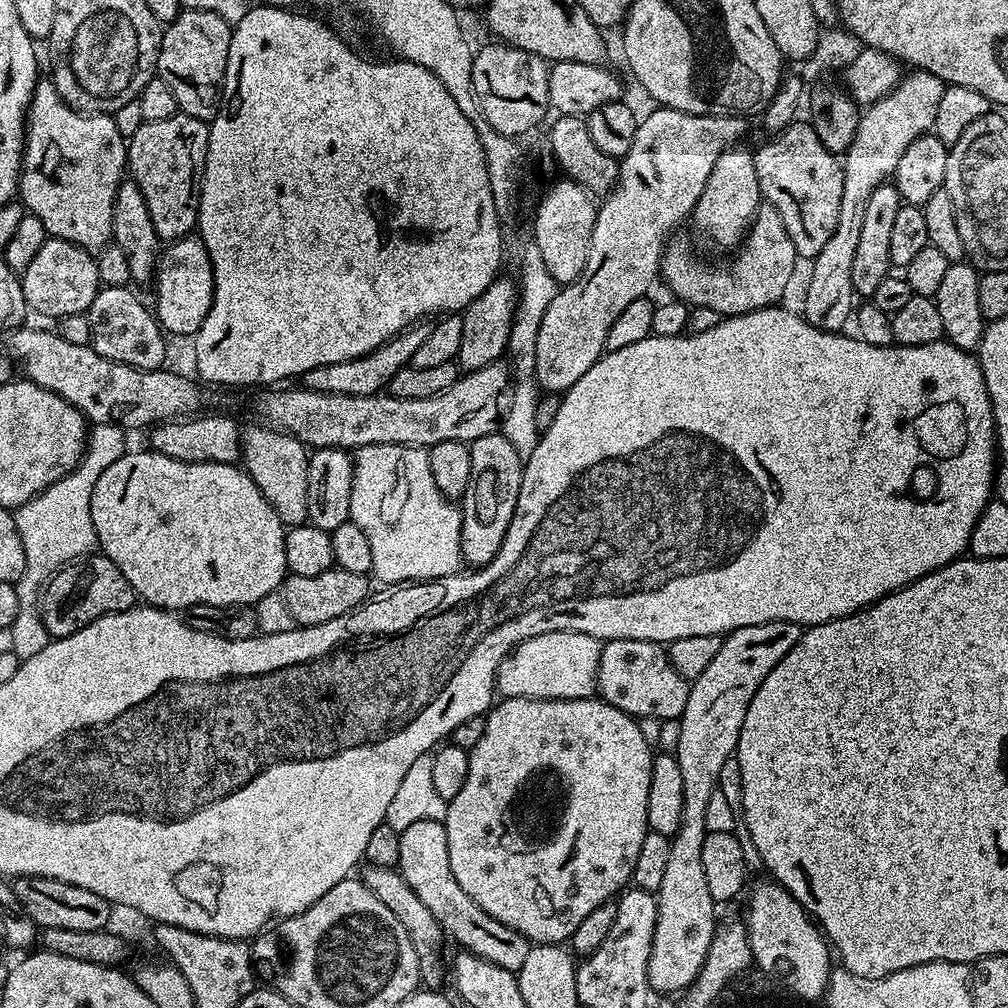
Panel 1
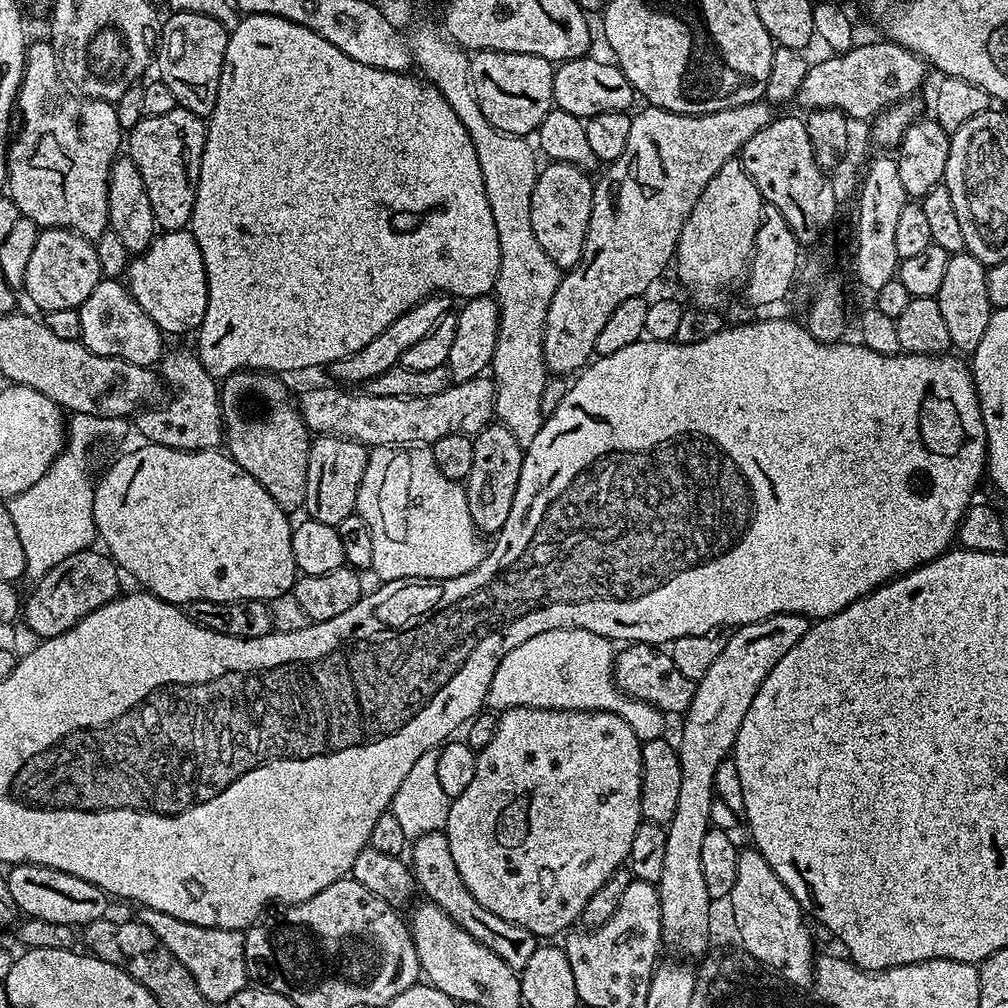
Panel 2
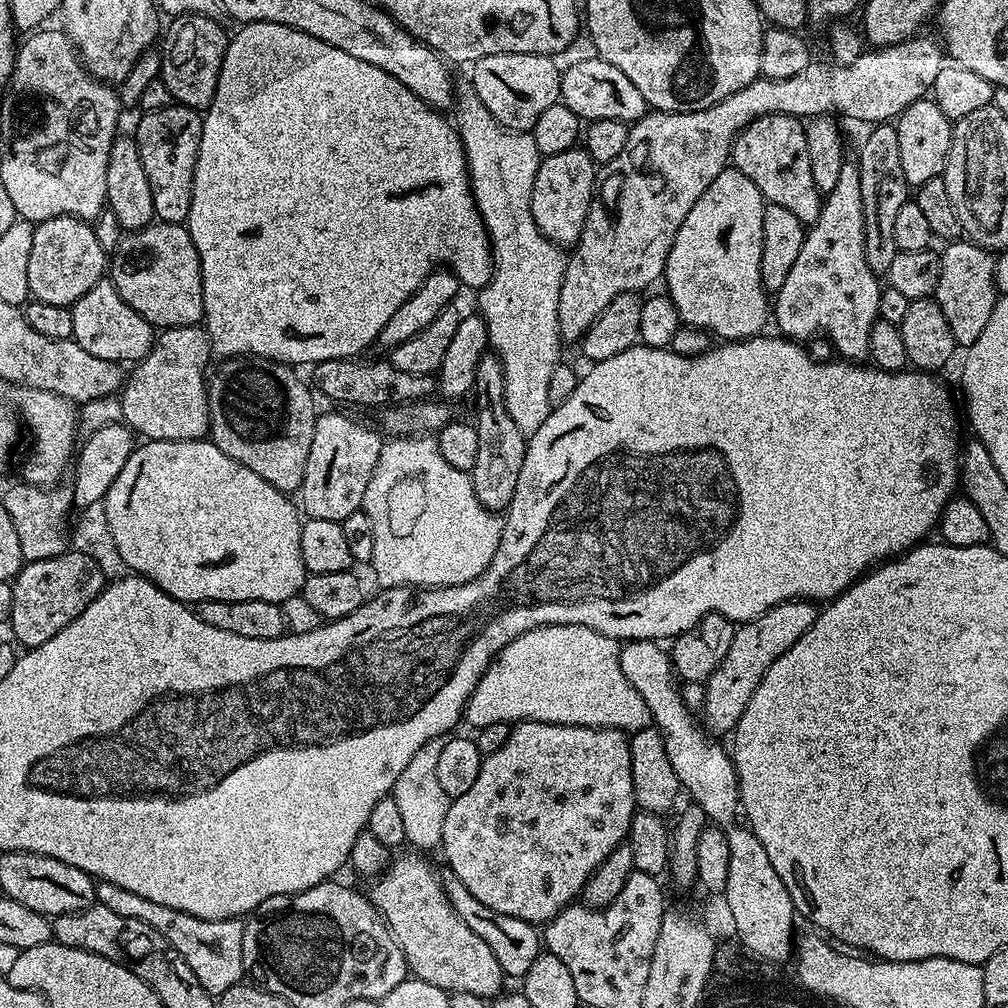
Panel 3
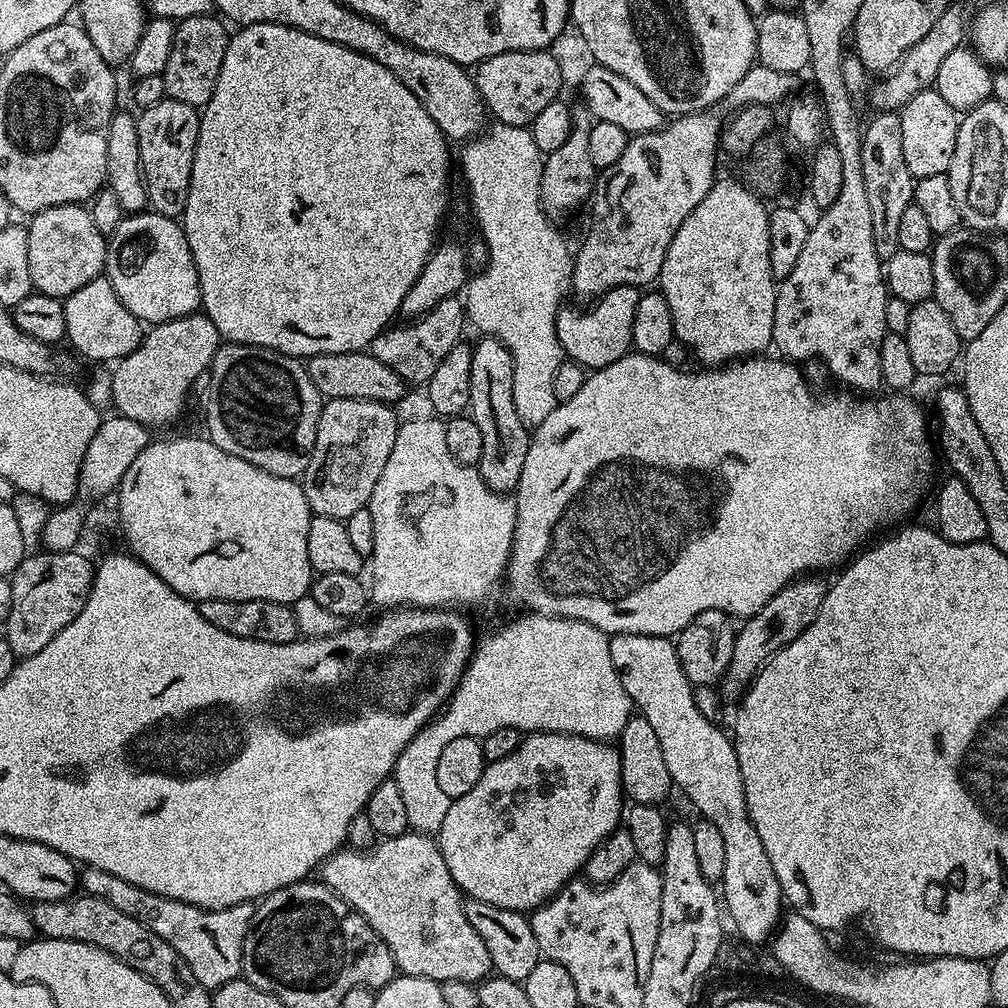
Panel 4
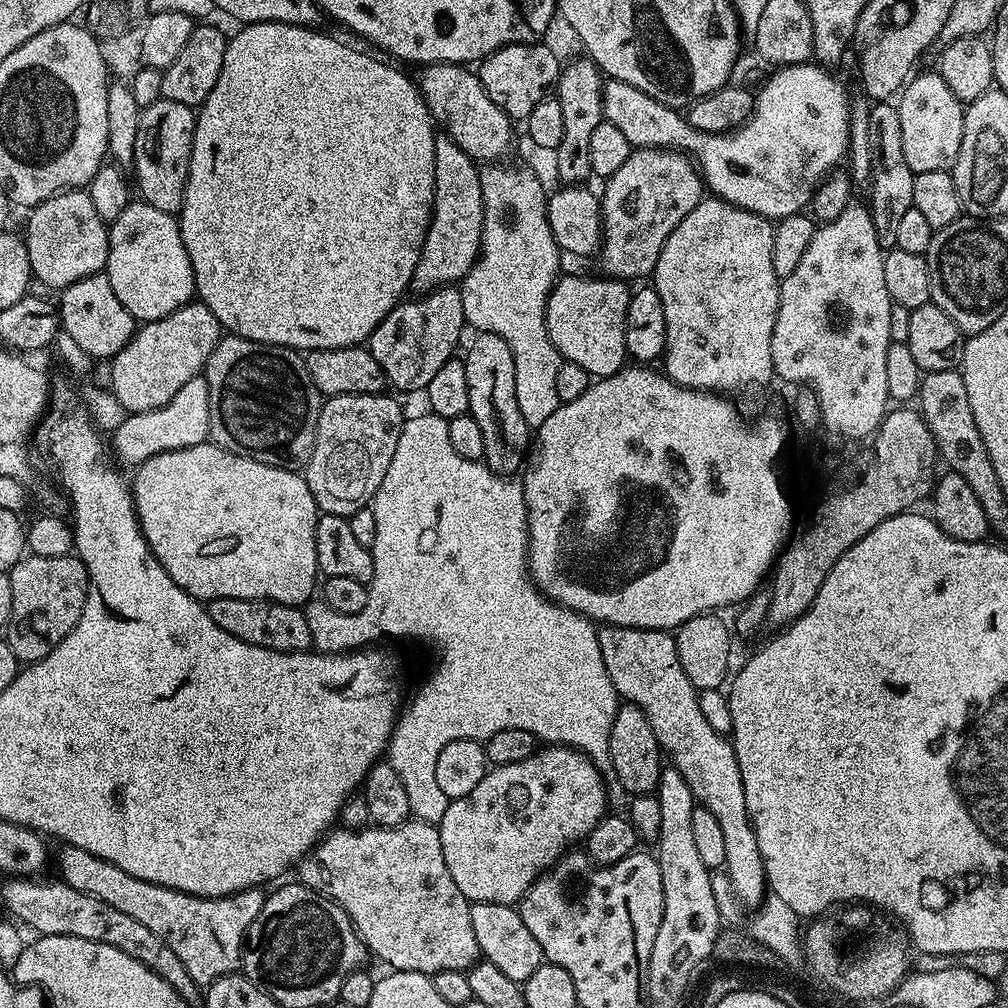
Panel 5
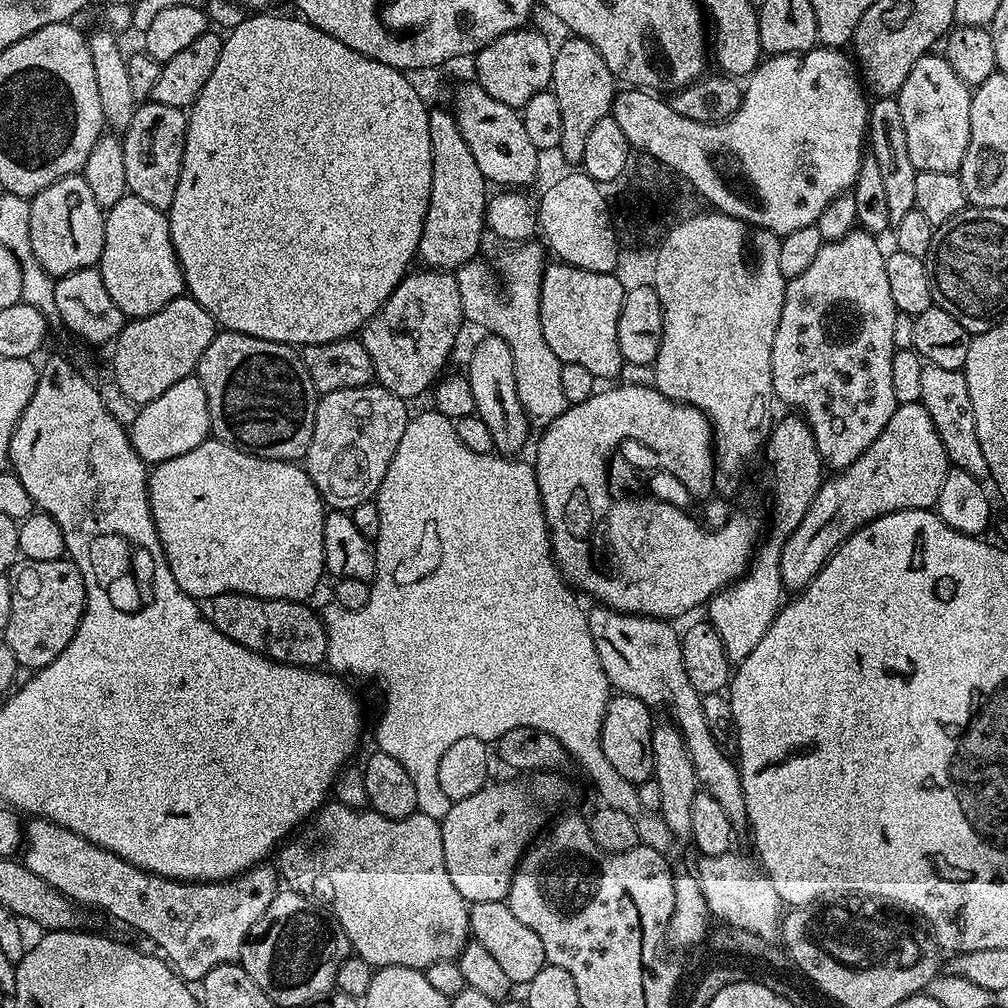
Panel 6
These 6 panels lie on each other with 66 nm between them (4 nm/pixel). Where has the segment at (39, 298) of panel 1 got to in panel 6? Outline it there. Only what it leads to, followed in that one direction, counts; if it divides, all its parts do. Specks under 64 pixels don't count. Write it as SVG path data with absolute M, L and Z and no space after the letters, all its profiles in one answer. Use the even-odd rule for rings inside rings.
M83 175L67 176L30 200L30 250L42 270L53 278L99 265L104 245L105 209L94 202Z

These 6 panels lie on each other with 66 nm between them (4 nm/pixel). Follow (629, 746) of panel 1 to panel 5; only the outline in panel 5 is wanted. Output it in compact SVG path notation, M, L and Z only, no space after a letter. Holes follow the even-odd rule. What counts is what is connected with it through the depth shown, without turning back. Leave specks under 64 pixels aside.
M544 746L522 762L493 767L470 794L449 800L438 827L446 870L450 870L454 886L462 890L469 902L519 905L532 883L569 849L579 845L576 844L579 840L587 841L609 811L608 788L600 776L603 776L601 769L583 752L563 746Z

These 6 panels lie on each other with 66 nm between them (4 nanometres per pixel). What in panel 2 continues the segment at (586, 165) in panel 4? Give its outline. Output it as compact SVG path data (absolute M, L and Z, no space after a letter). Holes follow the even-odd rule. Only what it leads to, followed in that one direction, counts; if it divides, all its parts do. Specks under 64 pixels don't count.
M548 162L539 169L536 185L530 198L530 226L534 226L534 238L538 238L542 250L550 254L550 258L561 270L573 268L582 258L582 250L588 233L590 210L592 209L592 189L594 180L585 169L566 162Z

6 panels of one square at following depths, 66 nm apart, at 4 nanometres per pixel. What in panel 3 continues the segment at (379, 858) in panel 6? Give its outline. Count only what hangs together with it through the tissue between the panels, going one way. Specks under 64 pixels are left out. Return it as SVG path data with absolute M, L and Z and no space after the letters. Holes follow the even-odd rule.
M423 855L400 856L380 873L370 891L374 907L388 923L415 979L430 982L446 993L465 992L495 998L505 991L506 977L498 958L454 910L444 893L441 877L423 860Z

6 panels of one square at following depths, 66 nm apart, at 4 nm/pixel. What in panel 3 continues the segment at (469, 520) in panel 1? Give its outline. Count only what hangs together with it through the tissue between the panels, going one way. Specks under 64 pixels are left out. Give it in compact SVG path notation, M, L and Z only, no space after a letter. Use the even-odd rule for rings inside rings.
M487 352L480 359L476 371L474 397L476 396L479 412L474 418L474 425L478 434L478 453L470 475L478 500L495 512L505 511L512 500L527 448L527 437L518 430L518 426L511 421L510 414L505 410L504 392L505 380L501 362L495 353Z

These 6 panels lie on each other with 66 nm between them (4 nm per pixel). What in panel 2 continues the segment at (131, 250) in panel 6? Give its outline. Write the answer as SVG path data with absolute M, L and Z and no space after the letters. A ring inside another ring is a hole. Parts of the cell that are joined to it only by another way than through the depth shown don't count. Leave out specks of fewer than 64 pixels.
M161 231L157 234L145 252L129 259L126 287L134 302L138 302L138 306L142 306L150 318L154 318L154 322L165 334L173 332L180 336L183 332L195 333L202 318L206 318L206 266L202 262L202 250L198 250L198 242L191 231Z

